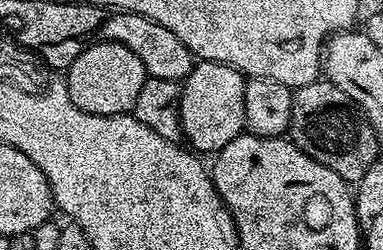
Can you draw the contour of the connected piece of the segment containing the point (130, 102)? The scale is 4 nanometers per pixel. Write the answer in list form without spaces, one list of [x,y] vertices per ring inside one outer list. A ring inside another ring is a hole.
[[[101,39],[88,45],[66,70],[66,83],[70,102],[86,114],[95,116],[123,116],[131,113],[138,102],[148,71],[142,66],[138,54],[115,40]]]

